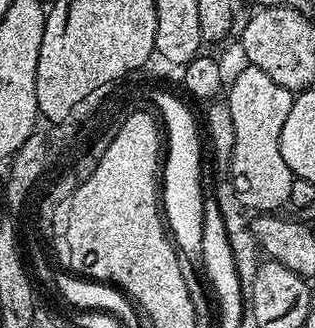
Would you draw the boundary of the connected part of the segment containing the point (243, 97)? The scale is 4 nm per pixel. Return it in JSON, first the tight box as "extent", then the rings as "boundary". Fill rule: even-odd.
{"extent":[226,66,294,214],"boundary":[[[244,66],[227,85],[226,102],[230,106],[230,118],[234,118],[232,188],[241,206],[249,208],[252,214],[272,214],[288,204],[294,177],[290,166],[286,166],[286,158],[282,158],[280,143],[293,95],[286,86],[278,86],[270,74],[262,74],[262,70],[251,66]]]}

